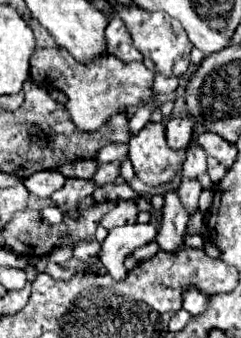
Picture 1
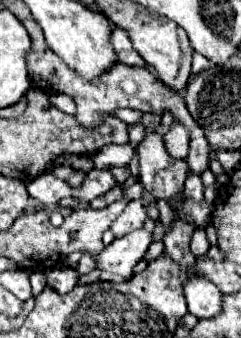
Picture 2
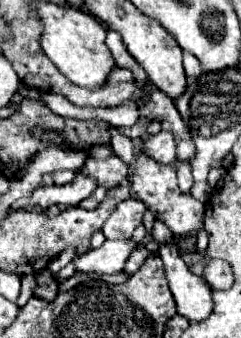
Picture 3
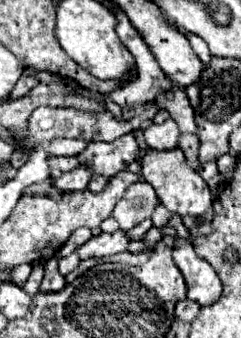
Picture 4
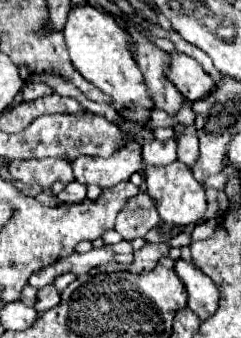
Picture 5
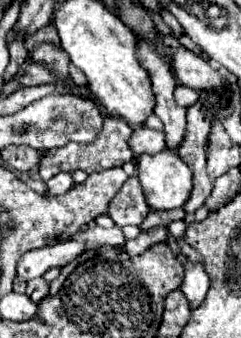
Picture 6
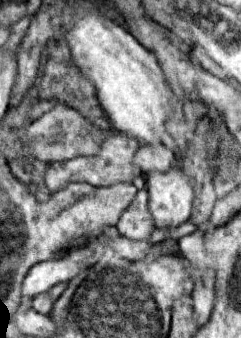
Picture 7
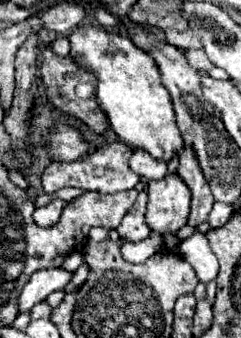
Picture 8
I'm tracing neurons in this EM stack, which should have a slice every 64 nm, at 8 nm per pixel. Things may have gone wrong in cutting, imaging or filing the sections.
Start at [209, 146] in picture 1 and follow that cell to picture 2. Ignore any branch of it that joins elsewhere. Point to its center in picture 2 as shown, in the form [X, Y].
[230, 160]

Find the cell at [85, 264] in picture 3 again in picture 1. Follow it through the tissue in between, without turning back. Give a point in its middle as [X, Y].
[121, 243]

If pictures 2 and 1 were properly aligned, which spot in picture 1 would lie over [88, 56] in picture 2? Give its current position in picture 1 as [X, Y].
[87, 49]

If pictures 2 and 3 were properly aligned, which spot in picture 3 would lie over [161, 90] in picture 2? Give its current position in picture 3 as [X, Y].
[151, 92]

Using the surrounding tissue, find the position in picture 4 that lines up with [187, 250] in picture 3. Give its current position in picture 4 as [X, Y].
[197, 234]

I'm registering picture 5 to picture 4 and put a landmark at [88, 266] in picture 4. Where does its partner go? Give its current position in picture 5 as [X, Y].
[88, 278]

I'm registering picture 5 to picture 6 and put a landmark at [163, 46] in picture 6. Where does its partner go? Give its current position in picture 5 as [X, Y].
[172, 60]

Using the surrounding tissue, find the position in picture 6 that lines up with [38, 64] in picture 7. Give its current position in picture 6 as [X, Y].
[29, 51]

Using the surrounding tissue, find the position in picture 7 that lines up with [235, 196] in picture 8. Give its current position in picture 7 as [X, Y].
[236, 195]

